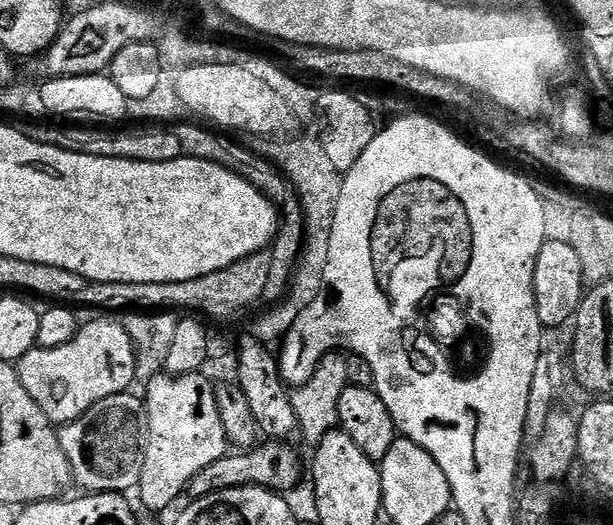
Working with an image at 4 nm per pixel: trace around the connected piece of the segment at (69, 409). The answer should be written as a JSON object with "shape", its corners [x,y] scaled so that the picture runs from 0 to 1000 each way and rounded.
{"shape":[[[188,610],[183,613],[142,613],[137,621],[134,615],[124,627],[122,638],[106,655],[100,655],[100,663],[51,667],[31,688],[28,703],[41,747],[55,762],[60,777],[83,808],[91,808],[90,804],[108,808],[126,800],[139,783],[152,777],[152,770],[186,750],[212,745],[214,728],[222,726],[219,667],[214,661],[212,644]]]}

